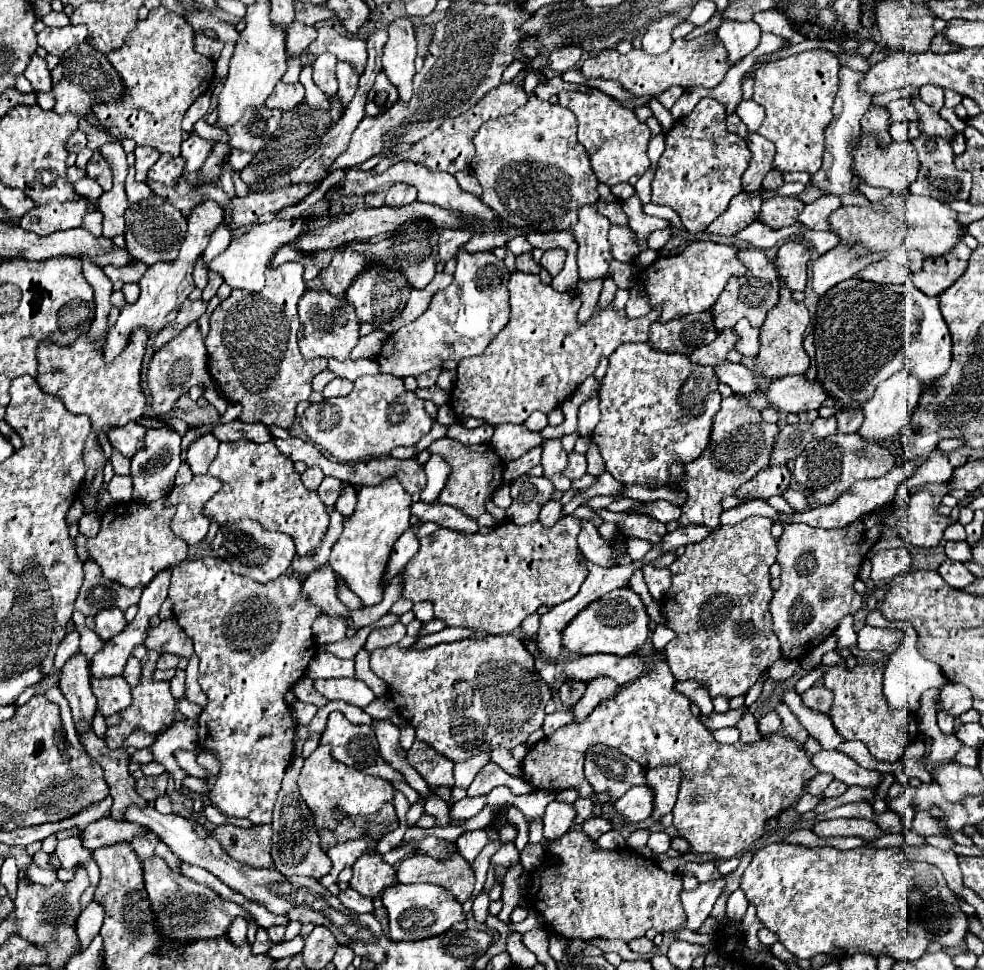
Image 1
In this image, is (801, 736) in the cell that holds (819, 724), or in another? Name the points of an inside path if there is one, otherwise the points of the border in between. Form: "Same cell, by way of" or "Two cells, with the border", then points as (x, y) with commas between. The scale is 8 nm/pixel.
Two cells, with the border (783, 701), (791, 709), (791, 712), (798, 718), (799, 724), (801, 724), (801, 726), (803, 726), (803, 728), (807, 730), (810, 737)

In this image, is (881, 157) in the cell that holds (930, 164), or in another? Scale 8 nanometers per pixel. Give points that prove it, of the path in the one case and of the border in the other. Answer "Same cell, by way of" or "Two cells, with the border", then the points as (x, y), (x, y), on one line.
Two cells, with the border (910, 193), (911, 184), (915, 181), (915, 178), (917, 177), (920, 168), (920, 160), (918, 154), (916, 153), (915, 147), (913, 146), (912, 141)

